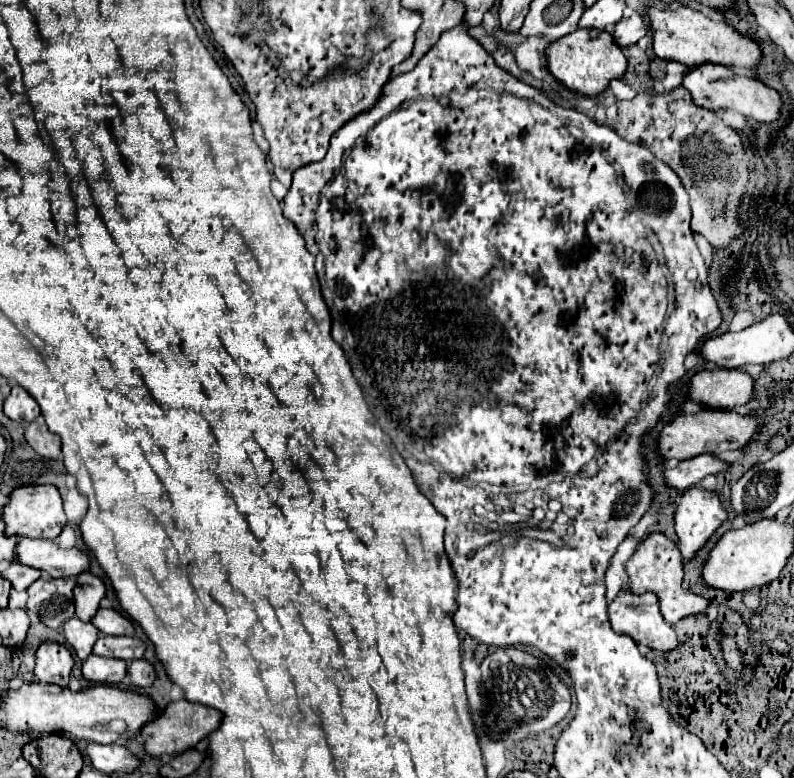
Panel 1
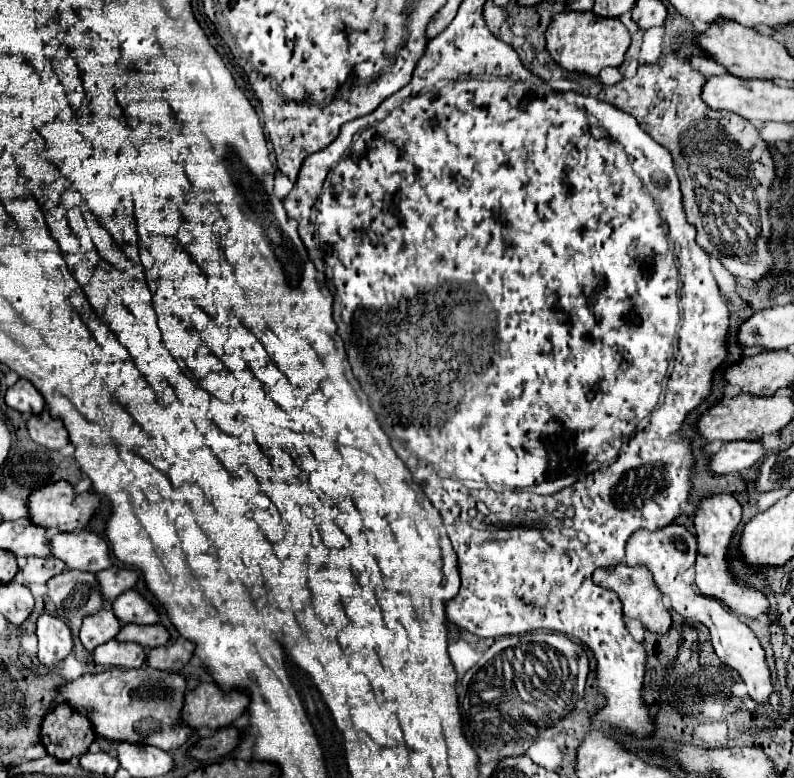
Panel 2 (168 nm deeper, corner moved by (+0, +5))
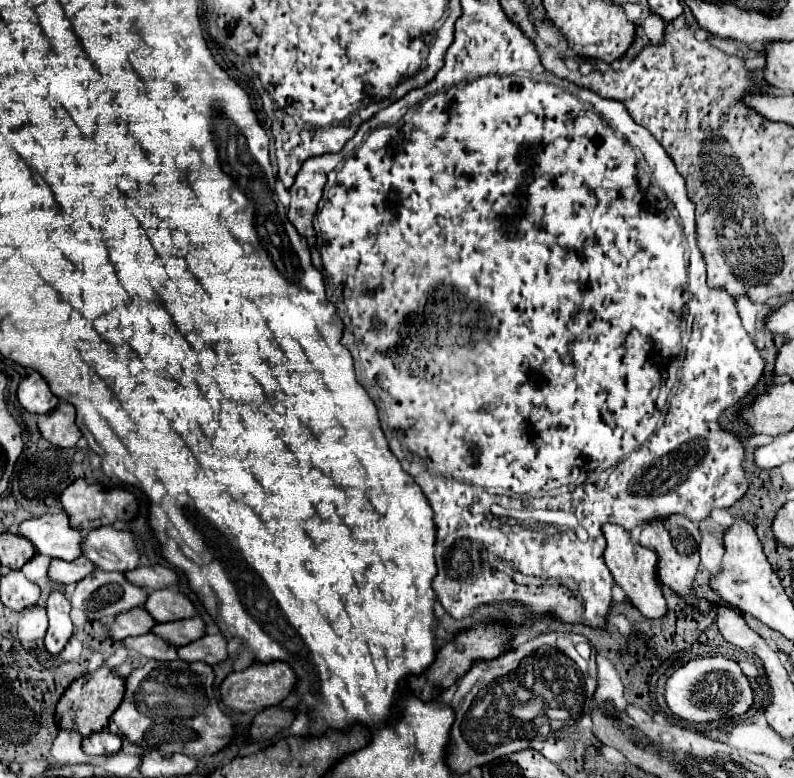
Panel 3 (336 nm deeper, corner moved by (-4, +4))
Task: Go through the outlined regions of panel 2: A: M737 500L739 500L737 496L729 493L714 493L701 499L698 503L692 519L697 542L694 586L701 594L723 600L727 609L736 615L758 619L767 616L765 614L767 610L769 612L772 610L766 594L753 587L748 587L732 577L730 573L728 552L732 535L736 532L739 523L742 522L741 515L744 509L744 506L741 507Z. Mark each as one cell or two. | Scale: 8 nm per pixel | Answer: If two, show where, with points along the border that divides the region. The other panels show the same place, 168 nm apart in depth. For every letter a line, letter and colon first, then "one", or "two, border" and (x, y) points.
A: one

